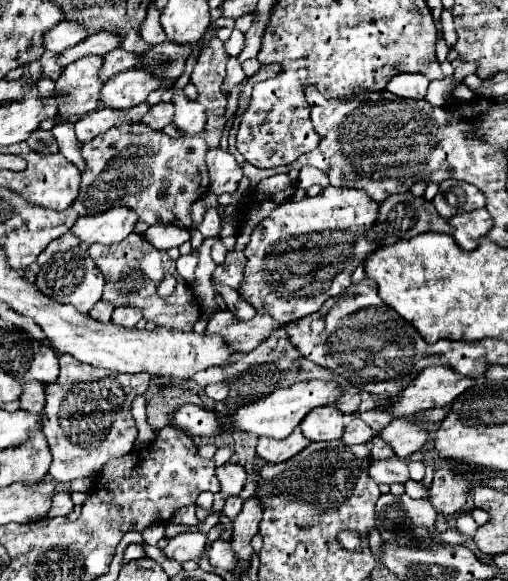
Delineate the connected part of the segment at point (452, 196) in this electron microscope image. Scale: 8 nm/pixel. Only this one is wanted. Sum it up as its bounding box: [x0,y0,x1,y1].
[432,180,484,218]

